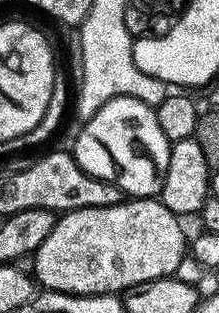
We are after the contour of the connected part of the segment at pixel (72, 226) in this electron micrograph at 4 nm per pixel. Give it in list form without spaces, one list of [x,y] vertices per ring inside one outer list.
[[[141,197],[125,199],[110,207],[72,209],[57,220],[54,231],[36,248],[36,273],[34,277],[45,290],[53,293],[70,293],[77,297],[120,295],[147,281],[171,277],[176,268],[186,261],[186,237],[180,226],[181,218],[172,213],[160,199]]]

